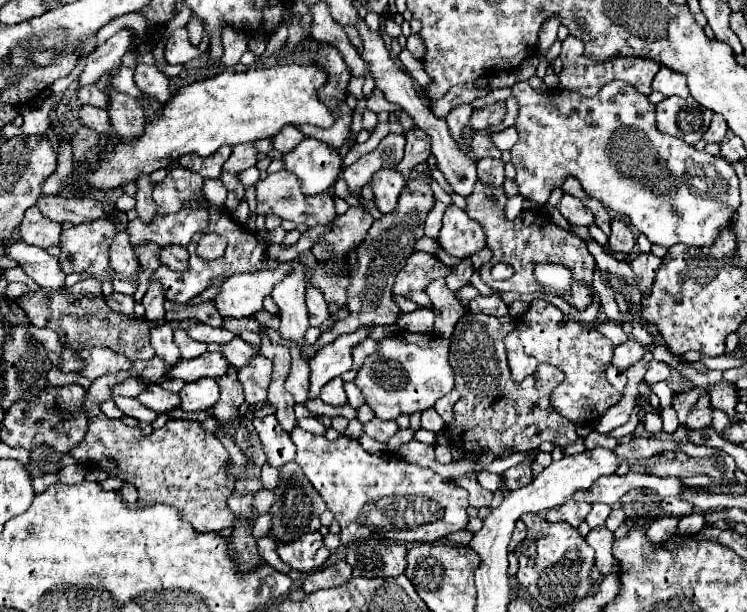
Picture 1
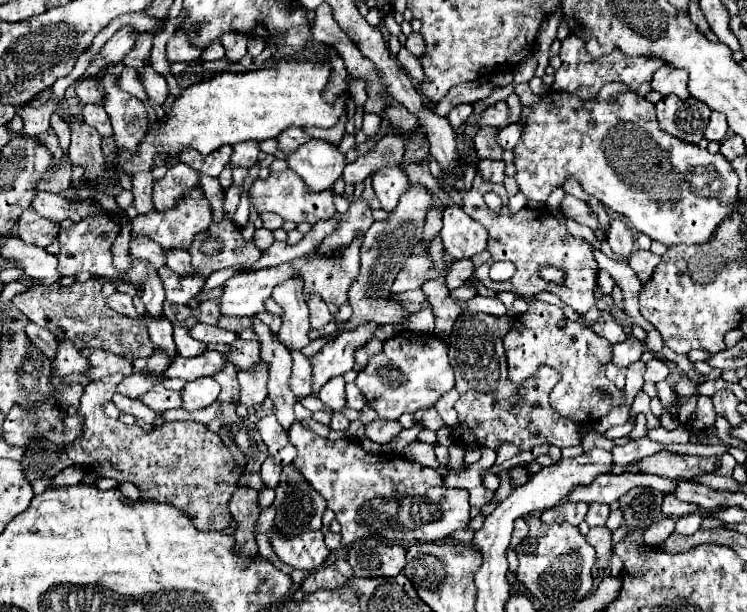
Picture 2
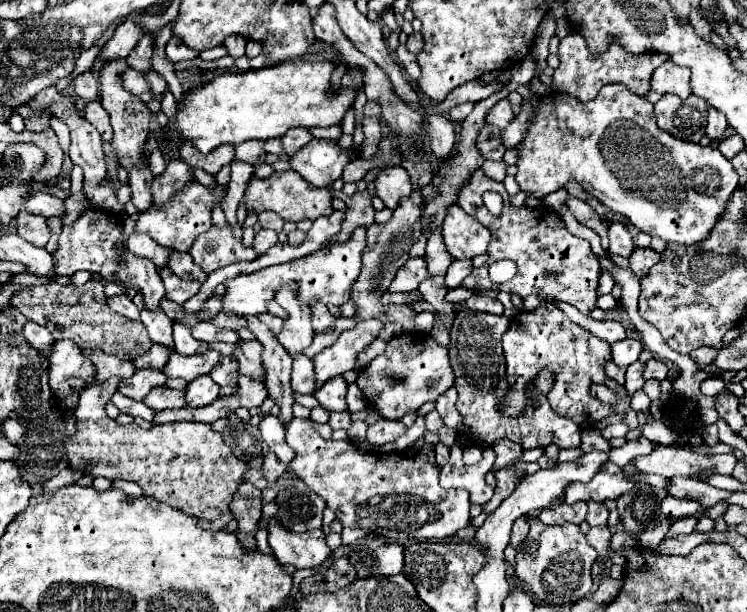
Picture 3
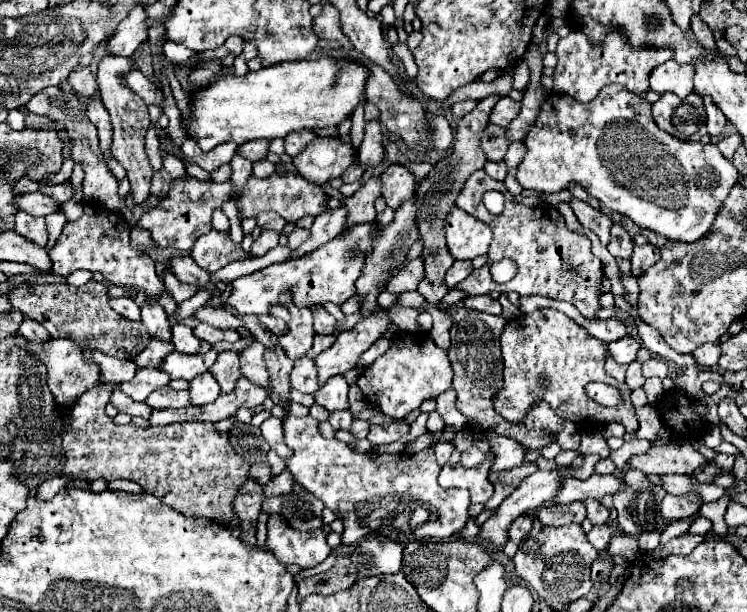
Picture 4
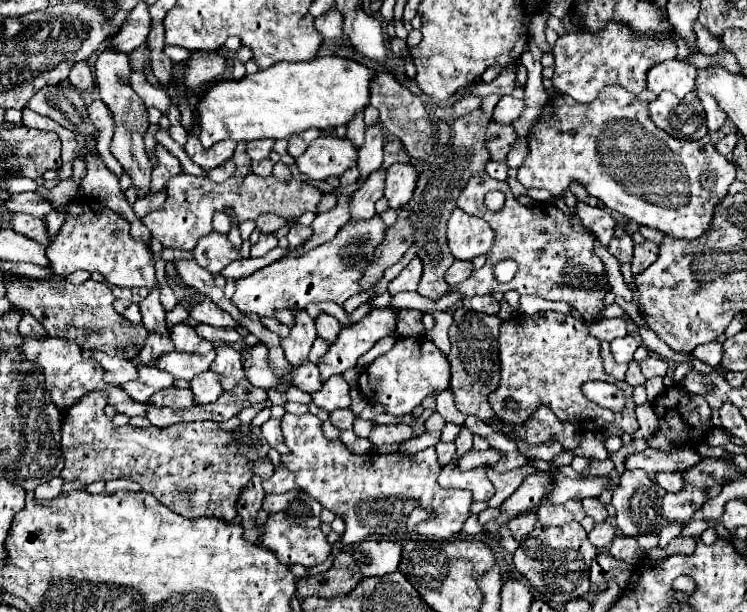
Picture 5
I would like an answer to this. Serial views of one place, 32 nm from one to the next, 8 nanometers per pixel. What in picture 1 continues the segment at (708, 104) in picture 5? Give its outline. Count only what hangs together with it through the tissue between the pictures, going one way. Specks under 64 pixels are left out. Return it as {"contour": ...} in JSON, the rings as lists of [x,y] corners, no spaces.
{"contour":[[[714,114],[714,120],[710,124],[710,128],[706,130],[706,134],[702,136],[702,140],[708,144],[708,142],[716,142],[716,144],[722,144],[724,138],[726,138],[726,132],[728,132],[728,126],[724,124],[724,118],[720,114]]]}

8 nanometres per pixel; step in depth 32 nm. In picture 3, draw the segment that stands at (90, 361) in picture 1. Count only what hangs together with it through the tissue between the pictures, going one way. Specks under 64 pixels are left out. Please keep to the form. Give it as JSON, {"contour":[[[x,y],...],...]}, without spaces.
{"contour":[[[92,350],[88,352],[88,358],[92,360],[92,364],[96,366],[96,382],[104,382],[110,376],[120,376],[122,380],[132,376],[132,372],[136,370],[134,364],[130,360],[120,360],[118,356],[106,354],[102,350]]]}

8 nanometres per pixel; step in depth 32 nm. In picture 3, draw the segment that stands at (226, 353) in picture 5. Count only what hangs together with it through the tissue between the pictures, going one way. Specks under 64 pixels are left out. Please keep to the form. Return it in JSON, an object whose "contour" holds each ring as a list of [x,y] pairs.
{"contour":[[[222,356],[220,366],[216,366],[212,370],[212,380],[220,384],[220,396],[232,396],[236,394],[236,378],[238,378],[238,368],[236,368],[236,360],[232,356]]]}

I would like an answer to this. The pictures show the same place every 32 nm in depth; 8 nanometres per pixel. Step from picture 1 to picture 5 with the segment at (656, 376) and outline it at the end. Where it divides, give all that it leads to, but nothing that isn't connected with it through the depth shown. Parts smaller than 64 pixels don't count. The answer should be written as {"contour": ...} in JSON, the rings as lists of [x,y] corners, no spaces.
{"contour":[[[650,356],[648,360],[644,360],[644,362],[640,362],[640,366],[642,366],[642,374],[646,376],[646,378],[652,378],[652,376],[666,376],[666,372],[668,372],[668,364],[666,364],[666,360],[662,360],[662,358],[658,358],[658,356]]]}

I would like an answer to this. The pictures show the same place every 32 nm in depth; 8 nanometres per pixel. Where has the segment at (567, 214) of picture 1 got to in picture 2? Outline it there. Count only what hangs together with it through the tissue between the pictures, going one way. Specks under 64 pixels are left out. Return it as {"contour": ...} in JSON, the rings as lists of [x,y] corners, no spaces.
{"contour":[[[570,194],[564,196],[564,200],[560,204],[560,210],[562,210],[564,216],[572,218],[578,224],[584,224],[588,228],[600,228],[598,220],[596,220],[596,214],[582,200],[578,200],[578,198],[570,196]]]}

